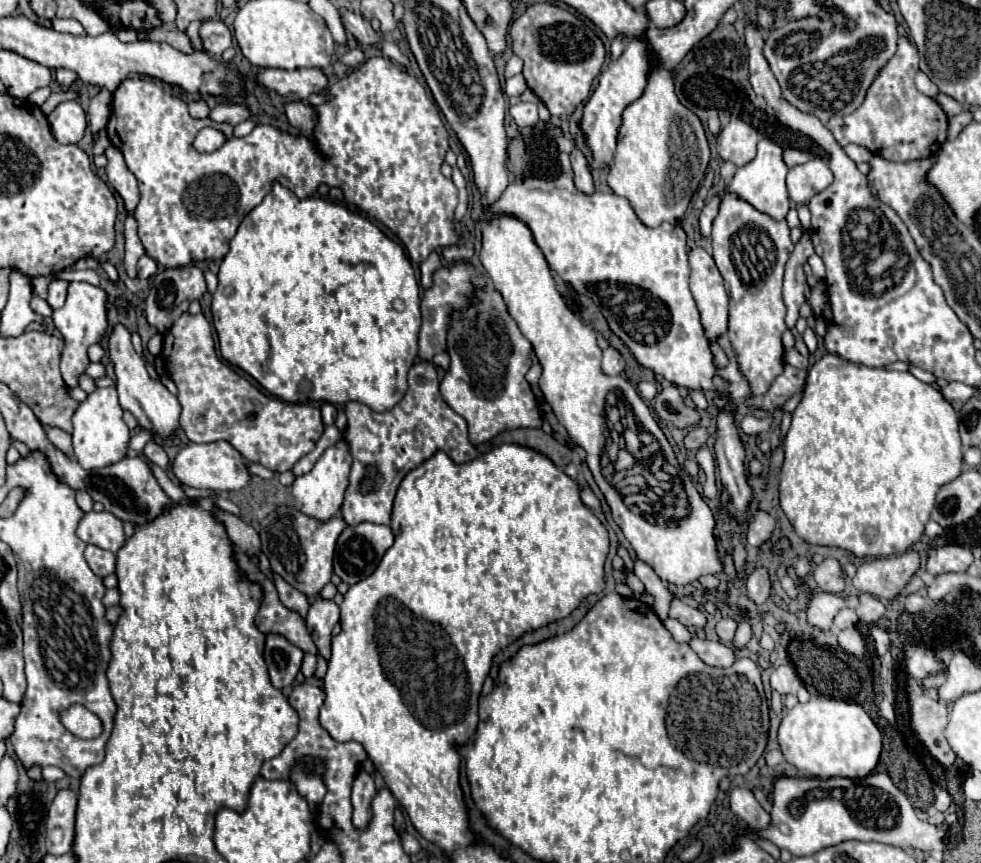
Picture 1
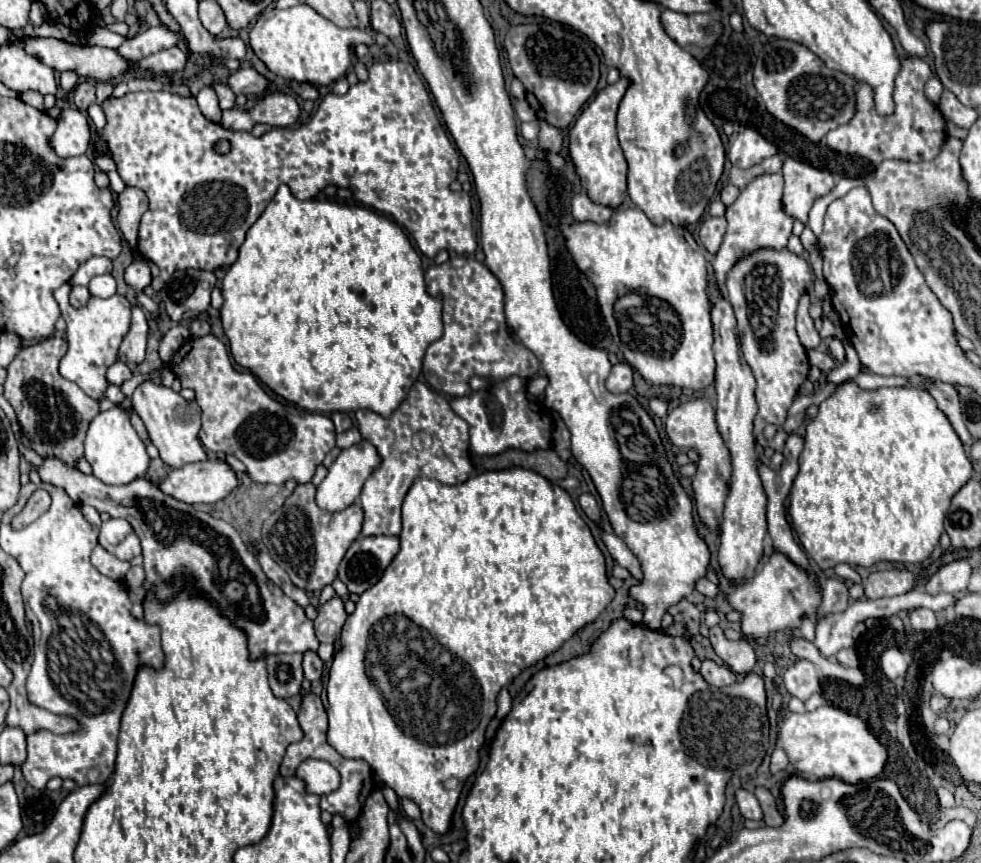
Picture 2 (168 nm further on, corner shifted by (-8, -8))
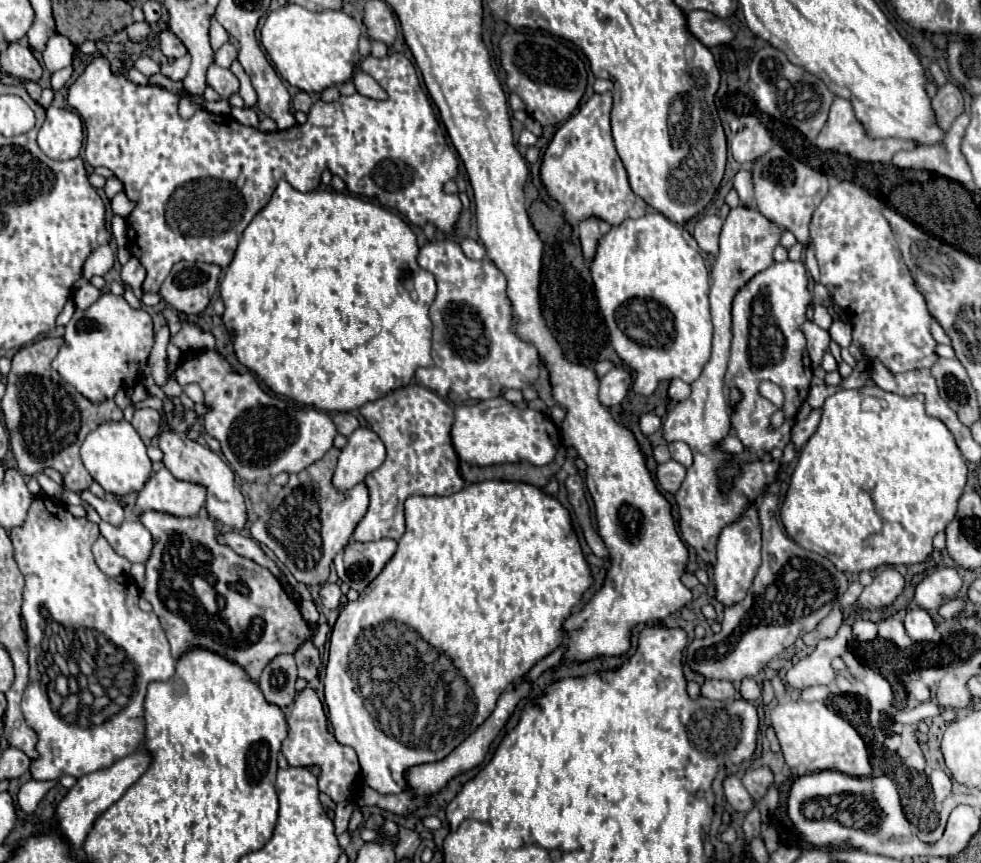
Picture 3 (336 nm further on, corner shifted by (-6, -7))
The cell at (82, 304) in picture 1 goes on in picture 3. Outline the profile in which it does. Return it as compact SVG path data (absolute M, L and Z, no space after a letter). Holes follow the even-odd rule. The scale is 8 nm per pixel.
M105 292L89 310L85 310L85 312L75 310L73 318L65 326L63 338L65 338L65 342L53 360L53 368L61 374L63 380L67 380L87 400L103 402L103 400L111 400L121 388L131 388L137 384L139 366L147 362L151 346L153 346L153 320L143 308L139 308L139 310L131 308L123 296L113 296L113 294Z

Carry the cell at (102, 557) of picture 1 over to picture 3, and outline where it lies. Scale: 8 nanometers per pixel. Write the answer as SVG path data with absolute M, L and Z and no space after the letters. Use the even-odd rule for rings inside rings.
M99 536L99 538L95 540L95 544L93 544L93 554L95 554L97 566L99 566L105 574L109 574L109 576L115 576L115 578L117 578L117 576L129 574L129 570L131 570L131 562L129 562L127 558L119 556L103 536Z

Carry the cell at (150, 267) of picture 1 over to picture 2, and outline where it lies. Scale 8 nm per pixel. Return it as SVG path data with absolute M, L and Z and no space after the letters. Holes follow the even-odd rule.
M133 261L133 263L125 269L125 281L127 281L127 285L131 285L135 291L143 291L143 289L149 287L149 283L151 283L149 265L147 265L145 261Z

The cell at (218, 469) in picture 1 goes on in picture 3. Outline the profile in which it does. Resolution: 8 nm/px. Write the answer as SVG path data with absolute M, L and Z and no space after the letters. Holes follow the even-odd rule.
M169 470L155 472L145 488L139 492L133 516L141 516L143 512L155 510L179 518L191 518L197 516L199 510L205 504L205 488L189 482L175 480Z

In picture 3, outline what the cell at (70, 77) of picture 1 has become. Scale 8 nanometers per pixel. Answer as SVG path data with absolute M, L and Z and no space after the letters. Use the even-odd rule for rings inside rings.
M67 66L67 68L63 68L63 70L57 70L57 72L53 74L53 78L51 78L51 88L53 88L55 92L61 90L61 88L69 82L71 74L73 74L73 66Z

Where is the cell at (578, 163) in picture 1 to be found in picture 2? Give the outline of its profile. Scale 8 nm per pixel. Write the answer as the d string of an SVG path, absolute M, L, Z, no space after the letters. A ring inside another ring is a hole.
M577 193L571 201L571 213L577 221L597 221L597 223L605 223L611 219L611 207L607 205L597 205L589 199L587 193Z

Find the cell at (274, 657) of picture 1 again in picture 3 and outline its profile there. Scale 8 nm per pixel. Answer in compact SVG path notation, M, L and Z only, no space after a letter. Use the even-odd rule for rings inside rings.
M293 654L275 656L259 676L259 688L269 704L287 708L295 700L297 666Z

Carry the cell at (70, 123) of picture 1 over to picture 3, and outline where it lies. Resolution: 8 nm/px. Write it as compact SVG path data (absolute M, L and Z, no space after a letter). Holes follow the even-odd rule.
M47 108L47 118L37 136L39 148L51 160L77 158L83 146L83 122L81 118L65 108Z

